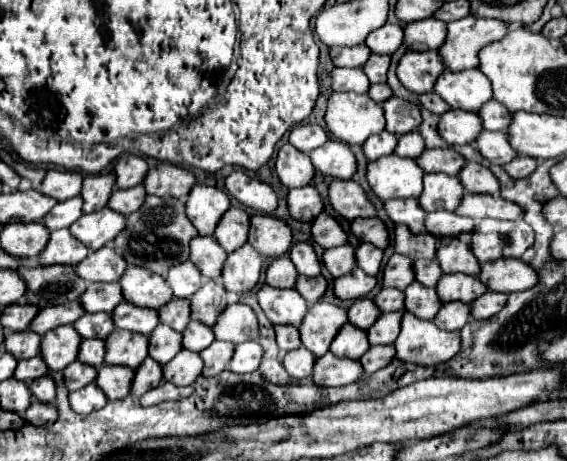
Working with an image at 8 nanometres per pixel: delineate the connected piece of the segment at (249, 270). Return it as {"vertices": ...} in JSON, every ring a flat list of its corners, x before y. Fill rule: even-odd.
{"vertices":[[244,244,242,248,228,254,228,260,222,268,222,280,226,290,230,292,248,292,252,290,262,272,262,256,252,250,252,246]]}

